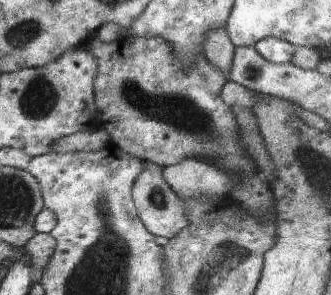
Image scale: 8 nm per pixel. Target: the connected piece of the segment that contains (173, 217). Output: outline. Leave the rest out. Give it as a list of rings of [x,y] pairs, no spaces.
[[[144,161],[144,170],[140,172],[134,185],[131,195],[146,230],[155,236],[164,236],[164,238],[174,238],[178,232],[189,224],[184,210],[184,201],[171,190],[163,175],[163,167]]]

